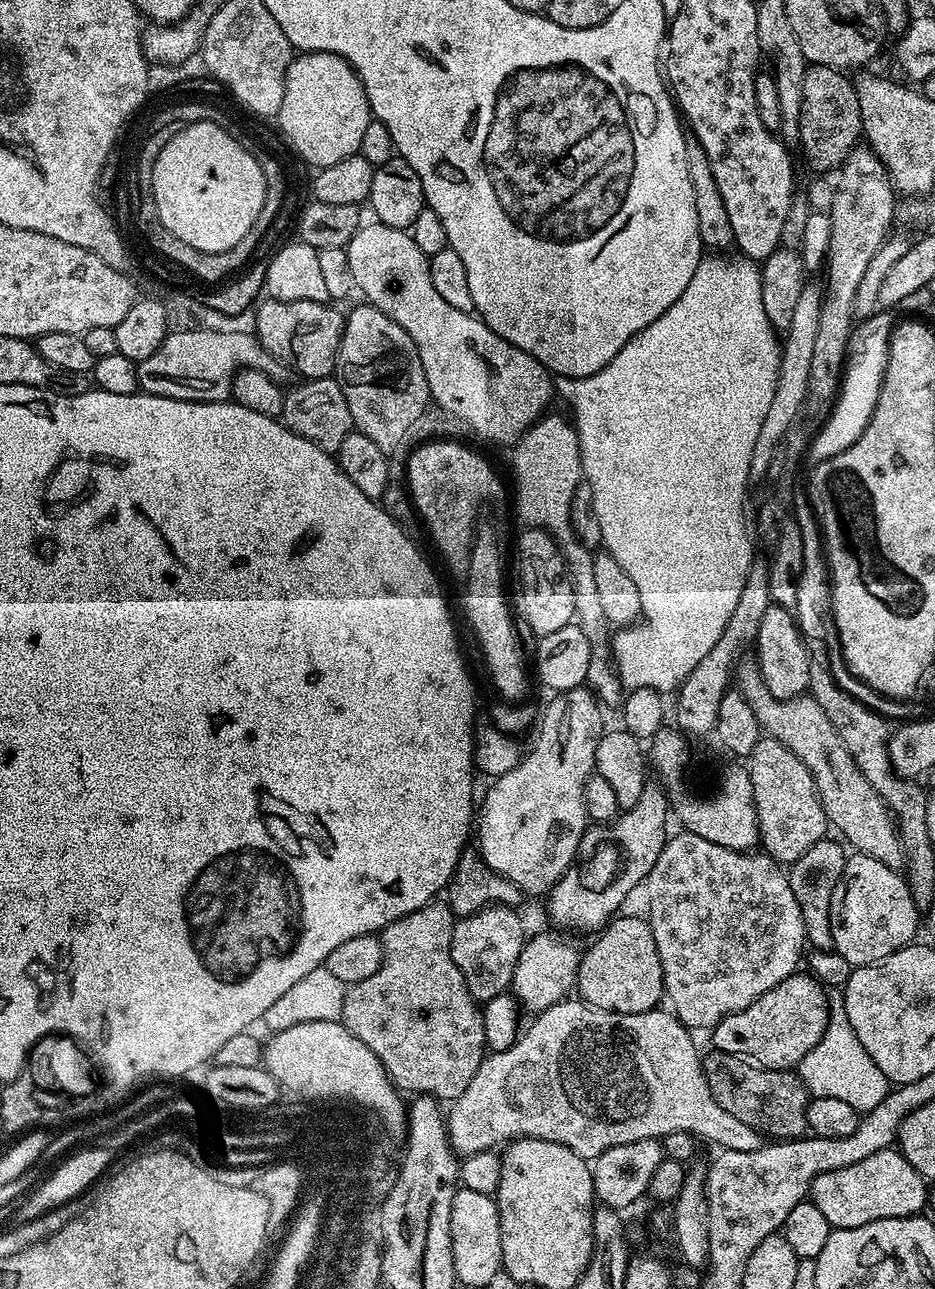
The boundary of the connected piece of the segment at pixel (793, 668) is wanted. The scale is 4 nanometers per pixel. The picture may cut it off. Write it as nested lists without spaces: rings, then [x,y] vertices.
[[[773,603],[762,617],[762,626],[758,626],[754,645],[754,659],[760,665],[766,690],[770,690],[770,694],[779,700],[794,700],[809,691],[810,666],[814,660],[808,657],[808,648],[800,637],[800,628],[795,618],[789,609]]]

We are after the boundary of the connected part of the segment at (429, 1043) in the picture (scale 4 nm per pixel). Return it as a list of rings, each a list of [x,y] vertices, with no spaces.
[[[433,902],[422,906],[418,910],[414,910],[410,914],[406,914],[402,918],[398,918],[398,922],[390,922],[384,927],[384,931],[379,933],[380,941],[384,947],[384,957],[382,958],[382,966],[378,966],[378,971],[370,974],[370,978],[366,978],[366,982],[355,985],[356,1004],[346,1002],[342,1006],[342,1014],[340,1020],[351,1028],[352,1033],[362,1042],[366,1042],[366,1046],[370,1046],[370,1050],[376,1049],[376,1052],[383,1056],[385,1064],[392,1069],[393,1076],[399,1080],[405,1088],[415,1088],[416,1096],[432,1096],[435,1100],[441,1102],[451,1102],[457,1100],[462,1094],[462,1090],[466,1090],[466,1086],[470,1086],[470,1078],[474,1078],[474,1074],[478,1074],[478,1066],[484,1061],[486,1055],[486,1045],[484,1042],[484,1013],[478,1007],[477,1001],[473,1000],[470,990],[466,986],[466,978],[462,978],[462,970],[458,970],[458,966],[454,966],[454,958],[452,957],[452,931],[456,925],[457,917],[453,916],[451,908],[444,902]]]

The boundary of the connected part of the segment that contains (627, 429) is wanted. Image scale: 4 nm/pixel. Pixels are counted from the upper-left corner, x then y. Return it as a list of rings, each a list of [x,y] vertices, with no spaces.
[[[732,254],[705,255],[698,270],[694,270],[694,278],[690,278],[690,286],[682,290],[682,298],[678,298],[678,302],[674,302],[662,318],[654,318],[646,330],[638,330],[638,334],[634,334],[634,338],[630,338],[630,342],[626,342],[626,346],[622,346],[622,350],[618,350],[618,354],[614,354],[614,358],[598,370],[598,374],[564,378],[558,384],[559,399],[561,396],[572,407],[570,420],[576,429],[580,447],[580,471],[592,495],[592,512],[596,515],[594,524],[599,529],[603,551],[610,553],[614,562],[630,574],[634,586],[638,586],[640,616],[648,619],[648,628],[621,627],[610,641],[616,673],[620,676],[621,685],[628,690],[648,687],[667,694],[679,689],[690,670],[694,670],[694,666],[710,654],[714,642],[722,638],[726,622],[730,622],[730,614],[734,614],[734,606],[738,606],[742,586],[746,586],[746,574],[754,563],[748,528],[744,525],[744,491],[750,487],[750,454],[754,454],[758,430],[762,430],[766,410],[770,410],[770,401],[774,398],[782,344],[777,329],[772,327],[770,318],[766,316],[766,306],[762,306],[760,264],[743,254],[728,255]]]

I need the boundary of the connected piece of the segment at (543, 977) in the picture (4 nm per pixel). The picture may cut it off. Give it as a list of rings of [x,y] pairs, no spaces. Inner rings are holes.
[[[559,931],[554,932],[540,932],[536,937],[527,939],[519,955],[518,964],[515,967],[514,978],[512,979],[511,991],[517,1000],[517,1003],[530,1014],[537,1012],[545,1012],[550,1006],[559,1004],[561,1000],[565,999],[576,987],[576,975],[580,966],[580,958],[582,955],[581,949],[576,949],[576,944],[571,940],[571,935],[562,934],[566,936],[559,936]]]

